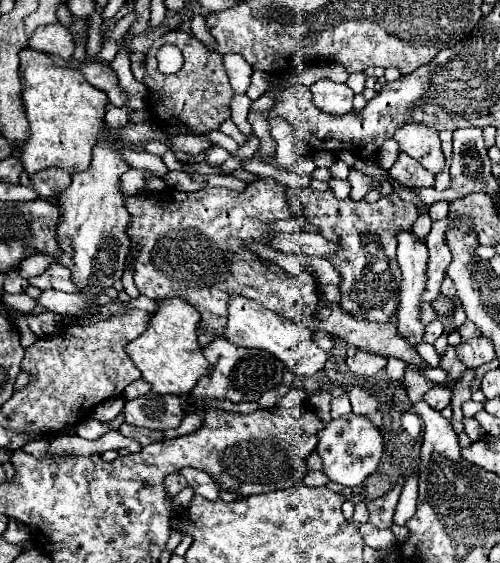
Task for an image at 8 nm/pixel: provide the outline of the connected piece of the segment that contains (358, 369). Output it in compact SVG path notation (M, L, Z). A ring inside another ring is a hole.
M356 352L352 358L348 358L348 368L358 376L374 376L386 366L386 358L370 352Z

